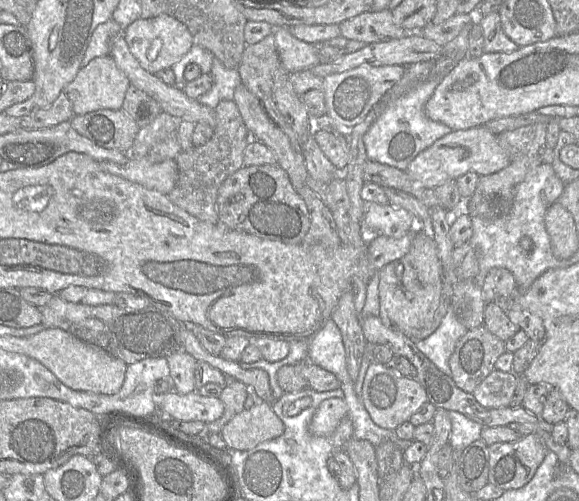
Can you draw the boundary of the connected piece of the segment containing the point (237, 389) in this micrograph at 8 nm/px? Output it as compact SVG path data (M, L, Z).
M238 380L228 382L222 389L219 398L224 404L223 415L210 423L206 423L199 436L208 441L208 437L212 433L220 433L222 428L227 424L235 415L244 410L245 400L247 398L247 385Z

